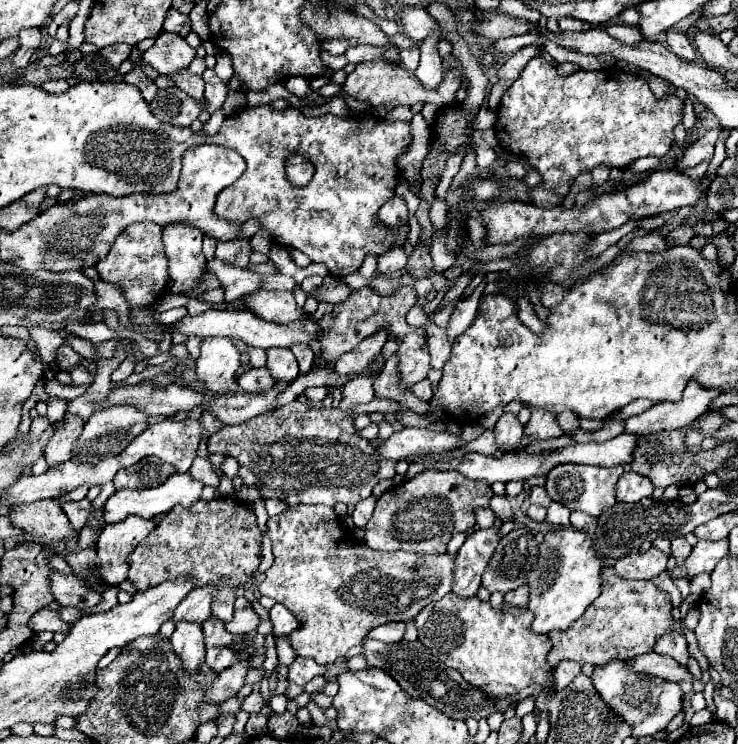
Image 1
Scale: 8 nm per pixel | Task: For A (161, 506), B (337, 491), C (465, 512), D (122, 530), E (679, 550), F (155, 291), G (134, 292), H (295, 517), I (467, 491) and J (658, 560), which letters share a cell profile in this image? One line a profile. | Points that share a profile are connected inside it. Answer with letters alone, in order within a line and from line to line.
A
B
C I
D
E
F G
H
J

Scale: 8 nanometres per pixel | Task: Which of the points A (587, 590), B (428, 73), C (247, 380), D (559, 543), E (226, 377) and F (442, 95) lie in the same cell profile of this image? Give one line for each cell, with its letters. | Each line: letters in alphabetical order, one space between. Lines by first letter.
A D
B
C
E
F

